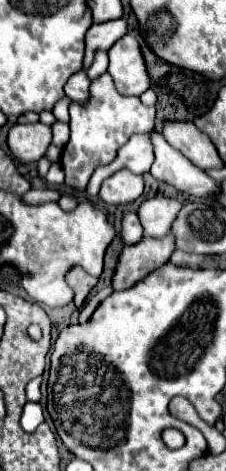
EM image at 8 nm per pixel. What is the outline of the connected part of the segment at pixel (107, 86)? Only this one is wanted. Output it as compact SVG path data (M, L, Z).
M108 73L92 81L88 105L80 107L78 103L70 103L70 141L60 157L66 175L64 183L76 191L84 191L96 167L108 165L132 135L150 133L154 129L154 115L156 109L142 105L139 97L120 95Z

